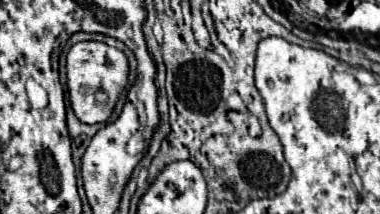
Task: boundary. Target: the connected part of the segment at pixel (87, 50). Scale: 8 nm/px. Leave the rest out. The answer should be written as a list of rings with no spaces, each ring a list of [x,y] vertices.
[[[78,42],[70,48],[66,58],[68,70],[68,96],[76,118],[84,124],[106,122],[112,114],[120,92],[128,84],[128,58],[122,50],[112,48],[104,42]]]

